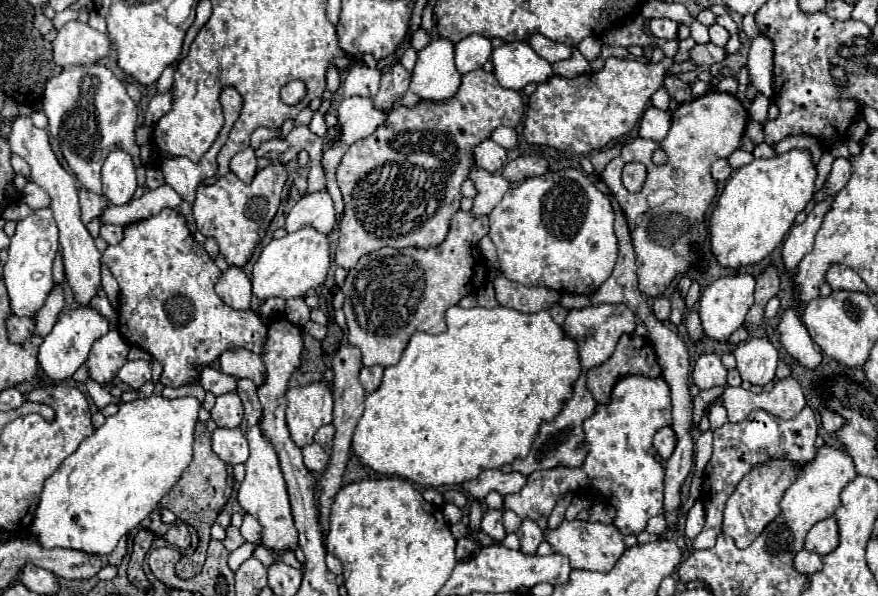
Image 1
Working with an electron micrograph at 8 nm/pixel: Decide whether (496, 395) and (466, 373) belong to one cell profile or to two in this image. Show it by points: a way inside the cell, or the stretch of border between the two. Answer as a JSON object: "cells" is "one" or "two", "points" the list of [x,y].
{"cells":"one","points":[[483,380]]}

